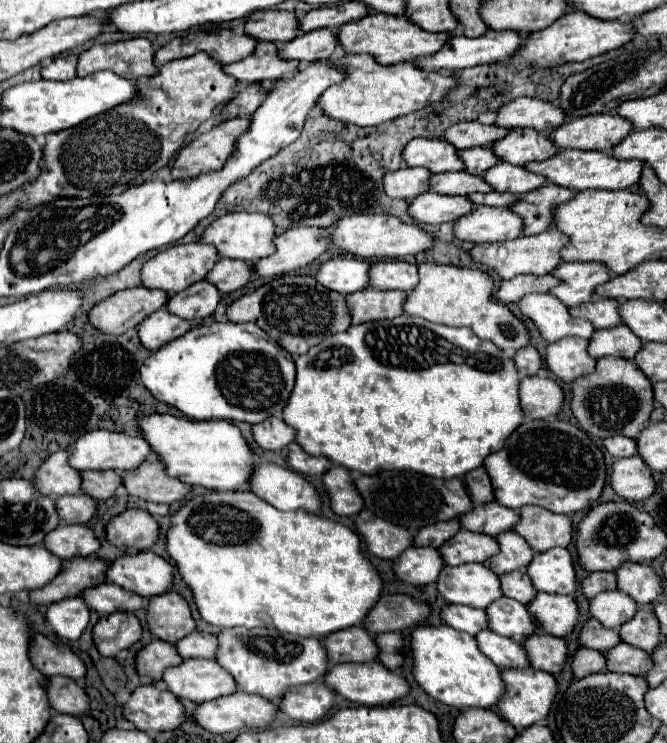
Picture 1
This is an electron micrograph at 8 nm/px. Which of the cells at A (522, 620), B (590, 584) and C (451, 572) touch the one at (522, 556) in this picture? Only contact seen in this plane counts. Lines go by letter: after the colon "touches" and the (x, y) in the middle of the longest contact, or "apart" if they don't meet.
A: apart
B: apart
C: touches (491, 569)

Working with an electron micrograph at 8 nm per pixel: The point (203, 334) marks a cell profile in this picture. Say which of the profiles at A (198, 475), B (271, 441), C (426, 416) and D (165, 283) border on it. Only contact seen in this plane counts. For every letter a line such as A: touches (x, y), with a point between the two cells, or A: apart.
A: touches (208, 420)
B: touches (267, 419)
C: touches (293, 387)
D: apart

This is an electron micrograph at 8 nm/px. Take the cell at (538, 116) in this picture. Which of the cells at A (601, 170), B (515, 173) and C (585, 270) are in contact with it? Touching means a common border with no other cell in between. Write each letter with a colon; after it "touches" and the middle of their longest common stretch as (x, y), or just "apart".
A: apart
B: apart
C: apart

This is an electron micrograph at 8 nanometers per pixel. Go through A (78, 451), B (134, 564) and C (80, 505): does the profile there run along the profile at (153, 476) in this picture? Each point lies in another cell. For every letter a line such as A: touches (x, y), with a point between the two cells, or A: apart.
A: touches (139, 465)
B: apart
C: apart

